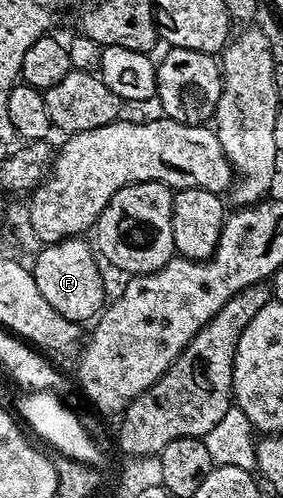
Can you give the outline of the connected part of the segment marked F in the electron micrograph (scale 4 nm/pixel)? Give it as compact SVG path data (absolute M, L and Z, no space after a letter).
M63 240L43 245L42 251L34 258L32 273L36 280L36 288L40 288L44 300L52 304L52 308L56 308L60 316L79 324L86 324L86 321L89 323L103 309L107 301L106 286L102 283L102 270L98 267L99 259L95 251L91 247L90 251L86 246L73 246L74 244L73 241Z

